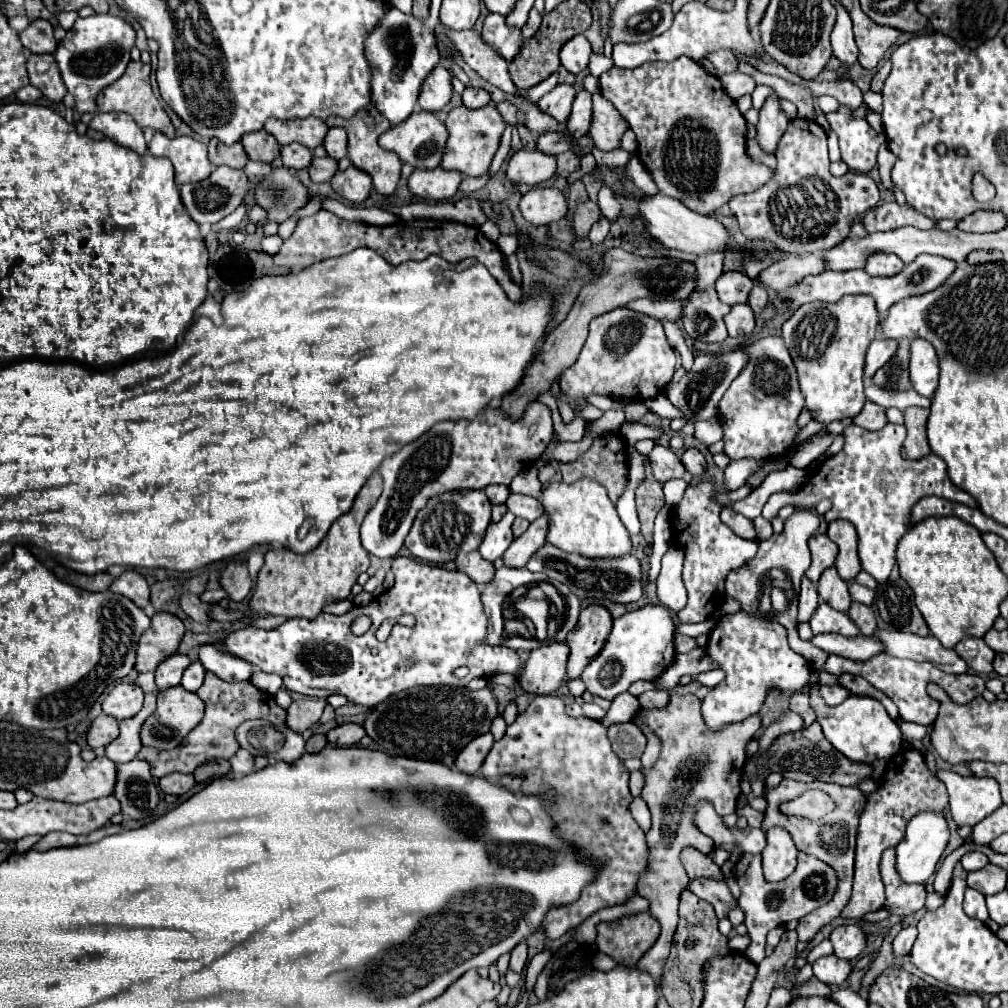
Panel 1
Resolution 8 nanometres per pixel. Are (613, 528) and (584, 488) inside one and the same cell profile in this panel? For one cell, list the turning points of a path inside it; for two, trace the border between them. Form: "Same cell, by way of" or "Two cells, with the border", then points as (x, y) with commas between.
Same cell, by way of (613, 527), (603, 517)

